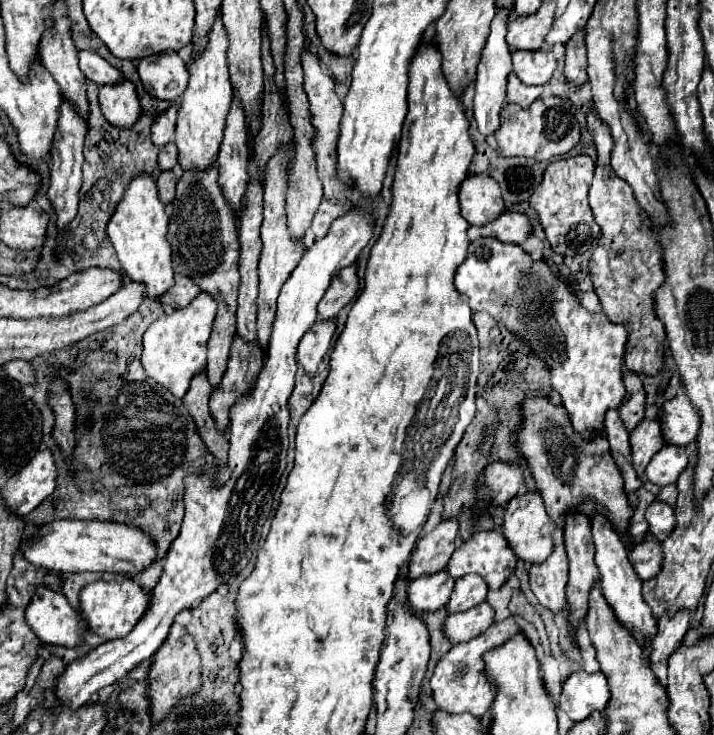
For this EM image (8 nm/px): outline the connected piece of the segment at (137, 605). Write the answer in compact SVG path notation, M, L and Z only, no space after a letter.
M127 578L123 582L97 580L97 582L87 584L79 594L79 612L81 612L83 620L87 622L89 632L97 634L103 640L125 638L131 632L131 628L137 624L137 620L145 614L147 604L149 604L149 596L131 578Z

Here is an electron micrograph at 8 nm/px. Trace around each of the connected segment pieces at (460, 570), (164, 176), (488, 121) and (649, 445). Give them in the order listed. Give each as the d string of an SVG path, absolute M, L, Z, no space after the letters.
M477 532L451 556L447 572L451 578L479 574L491 590L497 590L513 572L517 556L499 532Z
M171 170L159 174L157 190L159 190L159 198L161 198L163 204L169 204L175 198L175 184L177 184L177 178L175 178L175 174Z
M499 8L493 22L491 22L491 34L485 42L479 66L477 66L477 84L475 84L475 108L473 108L473 116L477 120L479 132L481 134L493 134L499 128L499 110L505 102L505 86L507 86L507 76L511 72L511 52L509 46L505 42L505 34L507 34L507 24L511 20L511 10L509 8Z
M641 420L637 424L637 428L631 432L629 442L631 442L633 468L639 476L643 476L651 456L665 444L659 422L657 420Z

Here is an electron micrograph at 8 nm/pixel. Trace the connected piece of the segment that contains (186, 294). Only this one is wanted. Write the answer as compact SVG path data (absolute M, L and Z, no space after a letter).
M175 274L175 286L165 296L161 296L159 302L167 310L177 310L177 308L185 308L197 294L199 294L199 286L195 282L191 282L187 276Z

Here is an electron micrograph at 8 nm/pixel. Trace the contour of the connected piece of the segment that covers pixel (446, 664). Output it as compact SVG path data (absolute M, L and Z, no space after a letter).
M513 618L495 622L491 628L487 628L483 634L479 634L477 638L465 642L465 644L457 644L453 646L435 666L433 676L431 676L431 690L433 690L433 700L437 704L439 710L447 712L447 714L463 714L469 712L475 718L481 718L493 704L493 686L489 686L487 678L485 678L485 670L483 670L483 652L491 650L493 646L503 644L505 640L509 640L513 634L517 634L521 628L515 624Z

